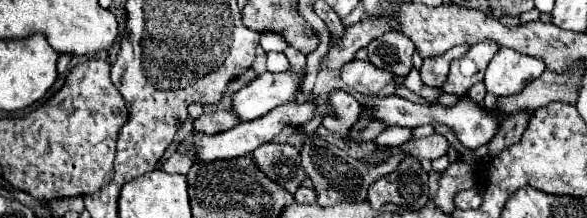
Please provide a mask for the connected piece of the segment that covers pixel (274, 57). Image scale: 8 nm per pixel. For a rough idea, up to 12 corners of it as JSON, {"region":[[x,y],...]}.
{"region":[[283,53],[267,55],[267,71],[287,71]]}

